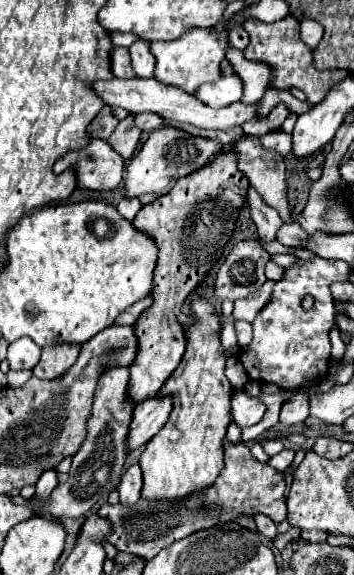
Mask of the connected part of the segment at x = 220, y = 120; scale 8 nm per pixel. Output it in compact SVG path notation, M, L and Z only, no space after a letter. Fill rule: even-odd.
M113 77L111 81L95 81L95 85L91 85L95 89L95 95L101 97L105 101L105 105L109 107L121 107L129 113L157 113L163 119L169 121L179 121L179 123L193 123L195 127L201 129L231 129L231 127L239 127L241 123L255 119L255 107L257 105L245 105L241 101L237 101L235 105L227 105L221 109L211 109L207 105L203 105L195 95L185 93L179 87L169 87L159 83L157 79L117 79Z

